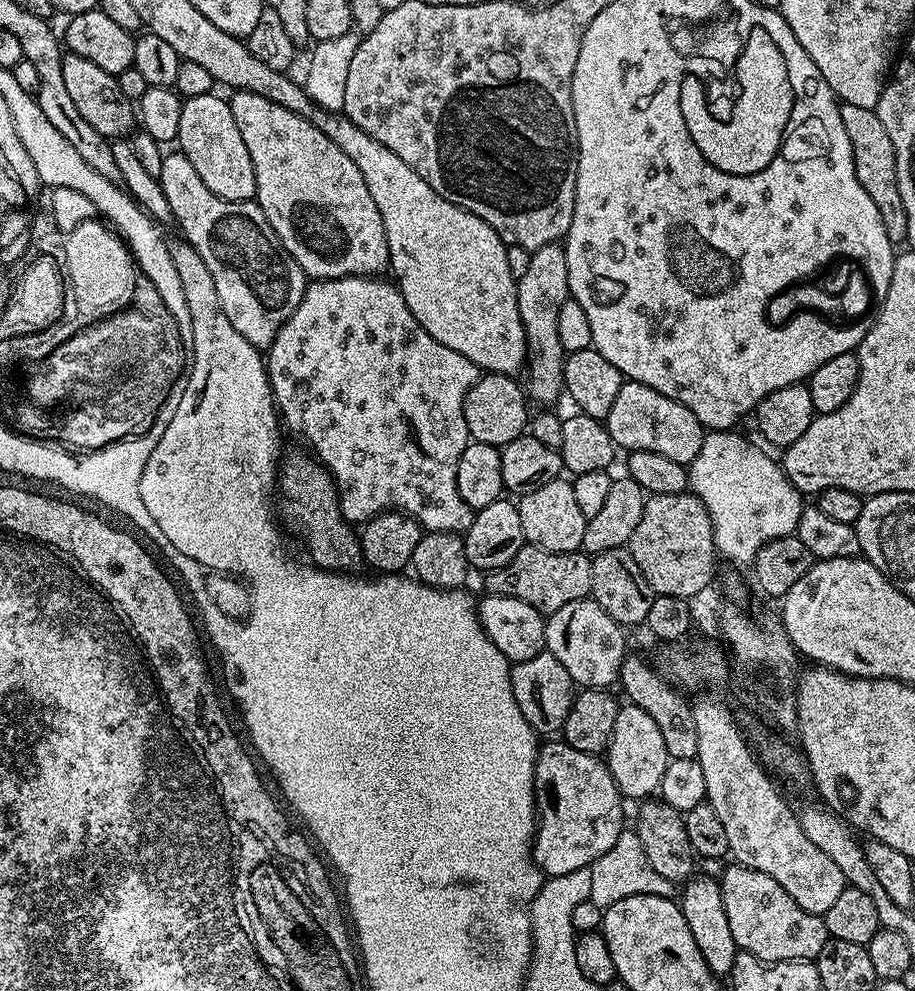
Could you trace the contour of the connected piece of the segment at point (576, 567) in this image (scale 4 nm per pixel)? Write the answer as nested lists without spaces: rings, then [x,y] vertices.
[[[524,543],[506,562],[506,566],[493,568],[487,573],[484,584],[493,596],[518,598],[518,602],[526,602],[526,606],[534,606],[541,614],[551,614],[562,610],[566,602],[586,600],[591,597],[592,556],[581,550],[579,552],[551,552],[539,548],[536,544]]]

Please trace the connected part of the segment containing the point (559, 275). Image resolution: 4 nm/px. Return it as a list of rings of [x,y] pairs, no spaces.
[[[559,243],[547,244],[532,253],[530,267],[516,282],[516,293],[518,294],[518,314],[522,318],[528,343],[526,396],[533,405],[552,406],[552,403],[564,392],[566,353],[562,342],[558,342],[558,310],[562,310],[562,302],[570,299],[566,254]]]

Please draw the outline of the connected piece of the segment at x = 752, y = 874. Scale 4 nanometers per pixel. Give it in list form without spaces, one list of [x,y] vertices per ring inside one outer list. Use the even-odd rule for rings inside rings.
[[[732,862],[719,882],[726,918],[730,921],[730,931],[739,951],[754,954],[754,958],[762,962],[812,962],[822,951],[822,946],[826,946],[830,937],[824,917],[802,910],[802,906],[798,906],[798,902],[794,902],[794,898],[790,898],[774,878],[770,878],[770,874]]]

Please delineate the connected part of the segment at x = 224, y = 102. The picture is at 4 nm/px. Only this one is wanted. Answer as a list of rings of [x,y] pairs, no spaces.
[[[207,92],[184,100],[176,144],[184,151],[189,166],[196,171],[195,179],[210,186],[214,194],[227,200],[253,199],[256,195],[256,179],[254,162],[250,162],[250,150],[246,150],[246,142],[242,142],[242,134],[238,131],[238,122],[234,122],[228,100],[216,95]]]

